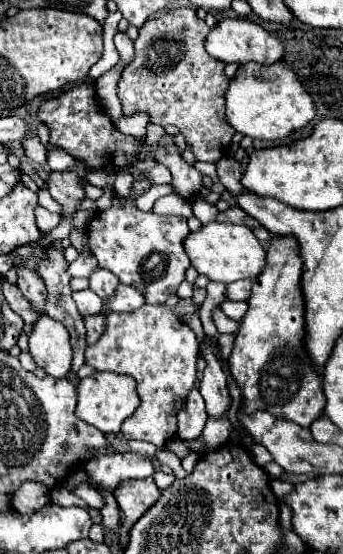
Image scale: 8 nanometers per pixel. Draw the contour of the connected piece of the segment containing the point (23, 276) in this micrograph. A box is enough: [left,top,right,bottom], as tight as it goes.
[16,263,46,309]

